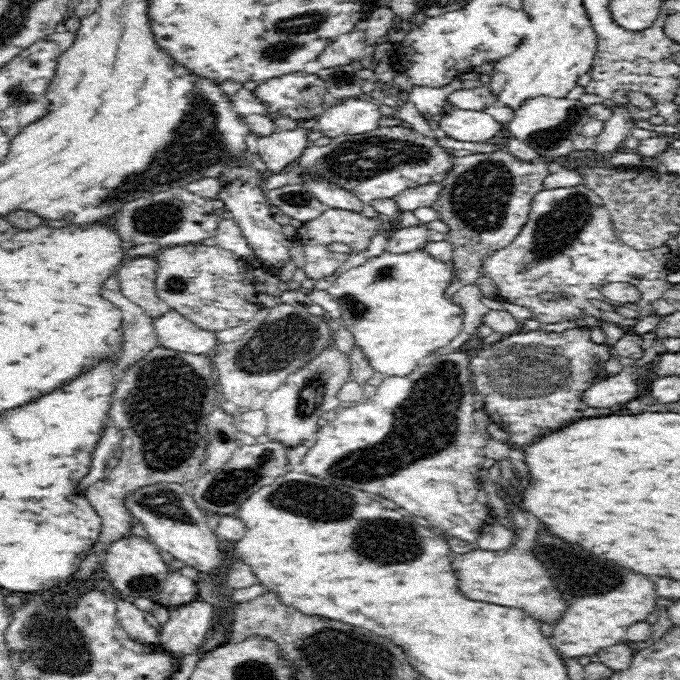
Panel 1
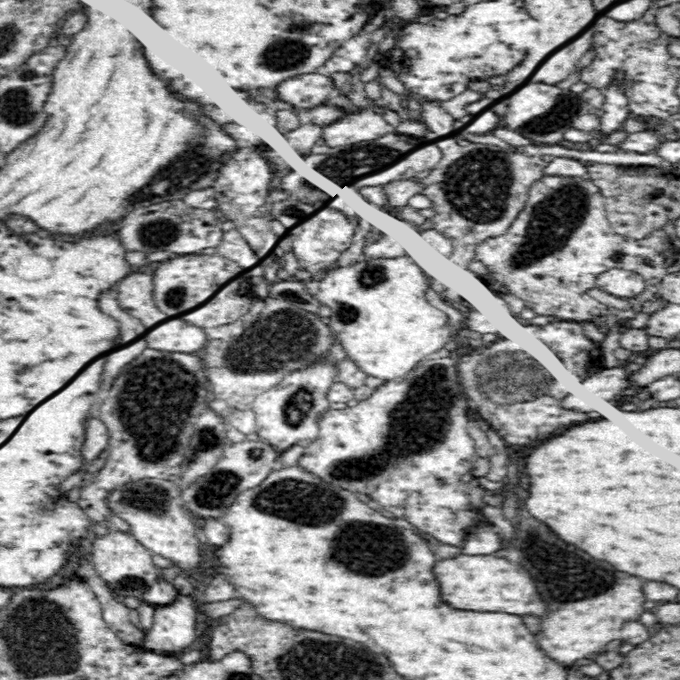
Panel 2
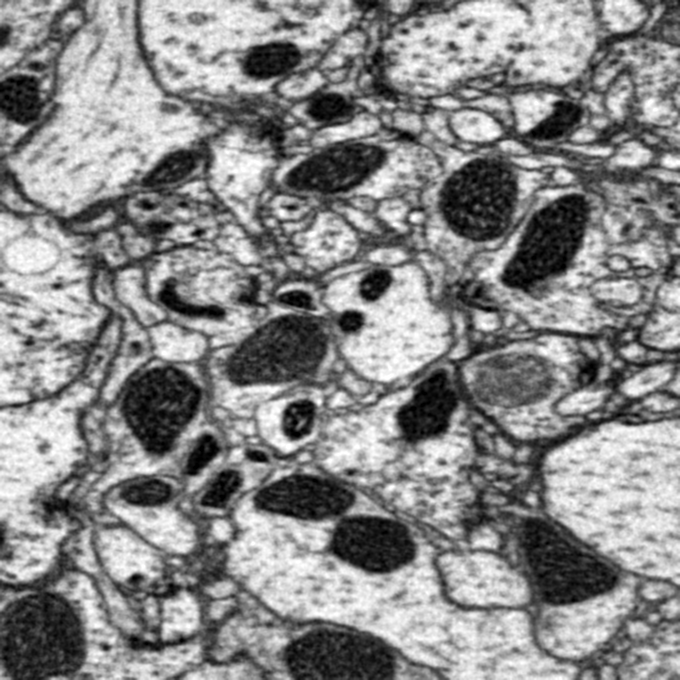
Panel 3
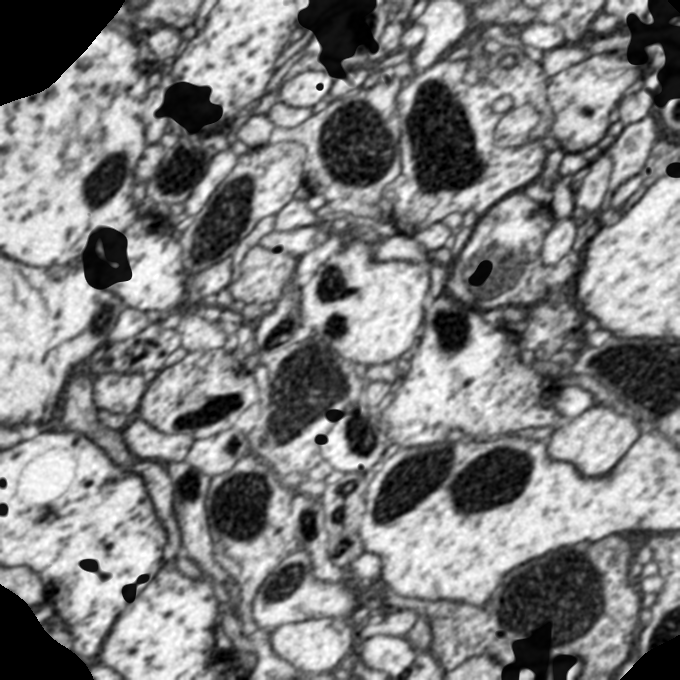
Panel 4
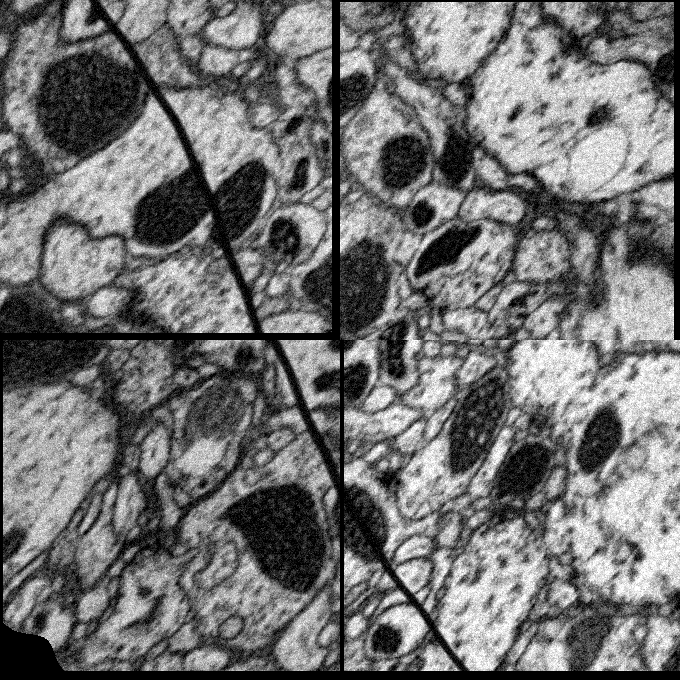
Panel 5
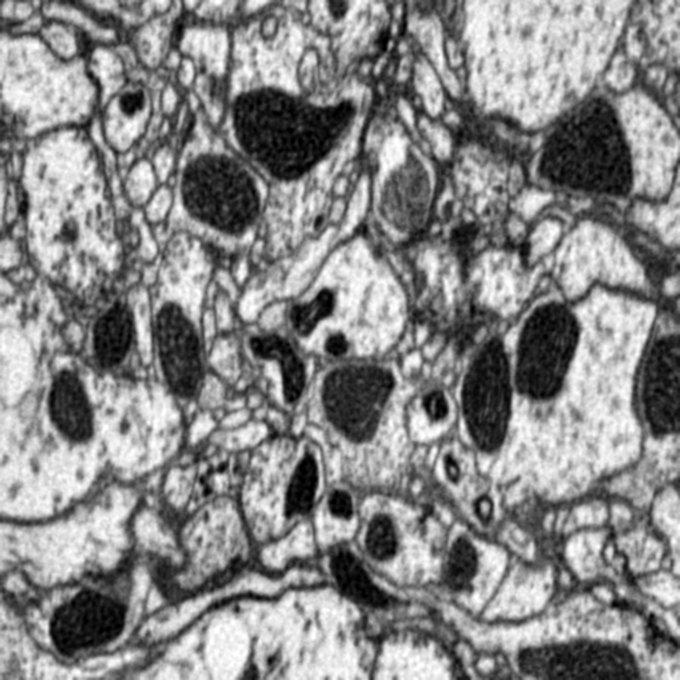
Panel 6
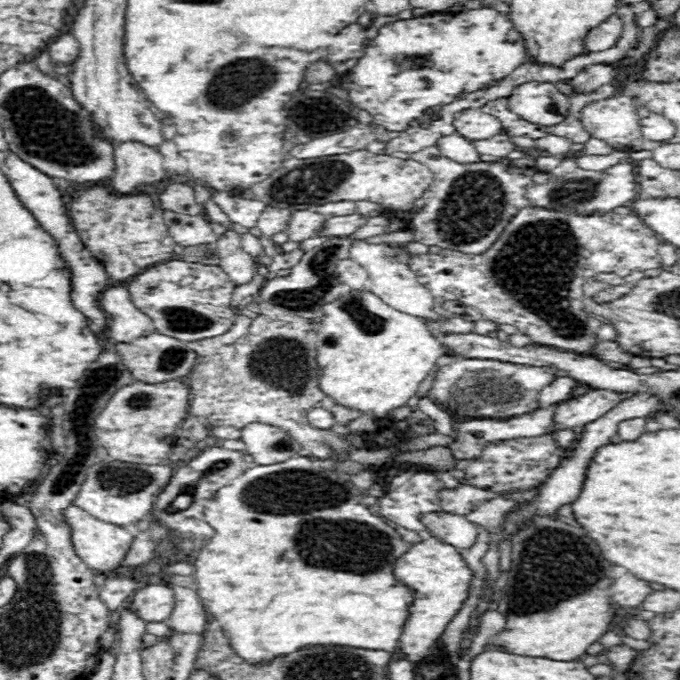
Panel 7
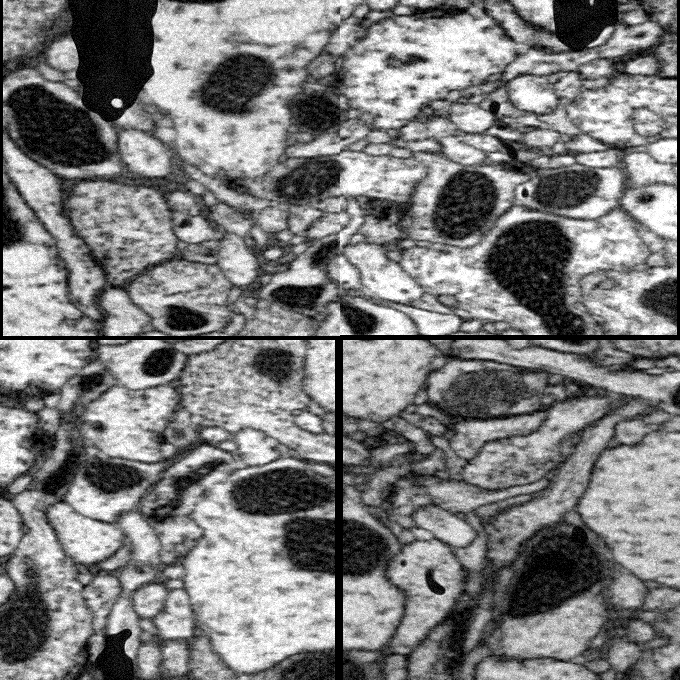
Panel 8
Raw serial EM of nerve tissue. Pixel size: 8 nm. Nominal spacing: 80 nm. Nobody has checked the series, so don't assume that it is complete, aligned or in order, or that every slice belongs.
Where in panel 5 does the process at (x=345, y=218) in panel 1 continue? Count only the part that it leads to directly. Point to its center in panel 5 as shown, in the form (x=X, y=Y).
(x=437, y=385)

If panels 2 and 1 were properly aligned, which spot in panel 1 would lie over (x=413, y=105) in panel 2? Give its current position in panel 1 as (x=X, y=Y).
(x=407, y=99)

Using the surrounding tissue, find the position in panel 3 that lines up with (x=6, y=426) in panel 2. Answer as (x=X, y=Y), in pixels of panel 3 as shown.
(x=5, y=416)

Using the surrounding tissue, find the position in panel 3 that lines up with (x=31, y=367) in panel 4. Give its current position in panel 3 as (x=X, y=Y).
(x=86, y=162)

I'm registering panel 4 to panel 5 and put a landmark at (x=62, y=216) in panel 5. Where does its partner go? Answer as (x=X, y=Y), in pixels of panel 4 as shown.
(x=595, y=496)

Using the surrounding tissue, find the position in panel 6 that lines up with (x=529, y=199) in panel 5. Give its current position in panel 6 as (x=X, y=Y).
(x=258, y=572)

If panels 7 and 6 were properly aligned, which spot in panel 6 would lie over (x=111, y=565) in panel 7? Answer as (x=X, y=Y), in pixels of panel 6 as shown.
(x=540, y=591)

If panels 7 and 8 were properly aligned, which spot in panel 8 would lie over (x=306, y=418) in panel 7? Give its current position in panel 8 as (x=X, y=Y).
(x=300, y=418)

